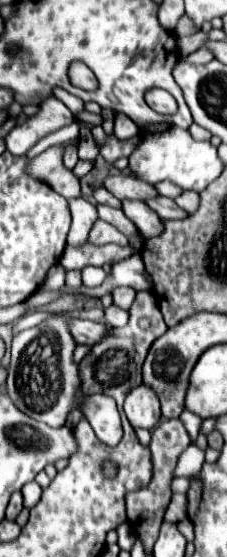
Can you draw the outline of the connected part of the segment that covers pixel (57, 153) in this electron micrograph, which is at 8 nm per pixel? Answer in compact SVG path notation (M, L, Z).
M79 140L65 142L59 146L51 146L39 156L31 158L29 164L25 166L25 174L35 176L37 180L49 182L55 192L59 192L65 198L79 198L79 182L71 182L71 172L63 166L63 154L67 146L79 146Z

